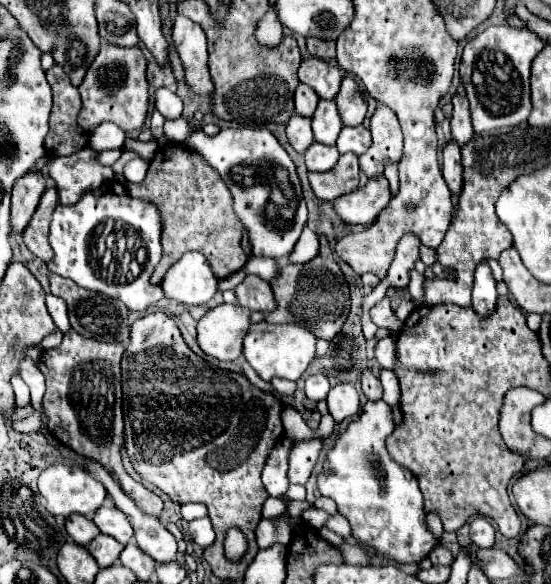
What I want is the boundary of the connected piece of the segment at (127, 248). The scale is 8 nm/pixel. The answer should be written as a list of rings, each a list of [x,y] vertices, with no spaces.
[[[111,182],[111,186],[103,186],[87,192],[77,204],[71,206],[57,204],[51,220],[51,234],[49,234],[49,242],[55,256],[51,262],[47,262],[47,268],[53,274],[73,280],[81,288],[103,292],[111,298],[121,300],[129,310],[143,312],[151,304],[157,304],[163,298],[163,288],[153,286],[149,282],[151,272],[161,260],[159,238],[161,238],[161,216],[157,208],[149,202],[131,198],[121,184]]]

